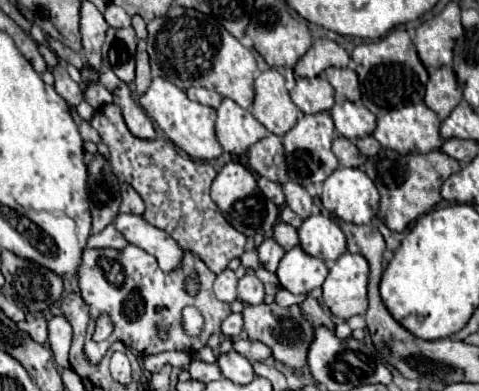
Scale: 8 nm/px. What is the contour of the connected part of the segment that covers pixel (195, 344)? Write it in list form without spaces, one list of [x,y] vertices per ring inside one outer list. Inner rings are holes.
[[[129,244],[123,250],[111,250],[111,248],[89,250],[87,248],[83,252],[83,262],[79,266],[77,278],[81,286],[81,296],[91,308],[91,322],[89,322],[87,340],[85,340],[85,354],[91,364],[99,362],[115,340],[121,340],[131,350],[143,356],[159,354],[165,350],[197,352],[207,342],[207,338],[219,330],[221,322],[231,314],[229,304],[217,300],[213,294],[215,274],[193,252],[185,252],[183,266],[167,274],[157,266],[155,256],[147,254],[143,248],[137,248],[135,244]],[[191,274],[197,274],[197,282],[199,282],[197,294],[191,294],[185,288],[185,282]],[[185,306],[195,306],[205,318],[205,324],[199,336],[189,336],[183,328],[181,310]],[[101,314],[107,314],[111,318],[113,334],[103,342],[95,342],[93,330]],[[159,330],[167,332],[165,340],[159,336]]]

